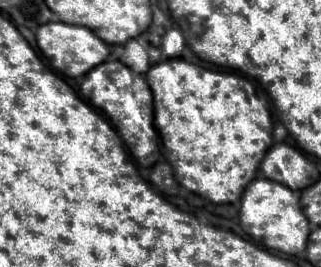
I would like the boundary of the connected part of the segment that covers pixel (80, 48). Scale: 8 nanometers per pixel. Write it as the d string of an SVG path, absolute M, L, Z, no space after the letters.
M61 21L45 23L43 27L39 27L36 41L42 56L49 59L51 67L57 69L59 73L63 73L65 77L81 77L109 57L109 45L105 41L101 41L91 29L61 23Z

